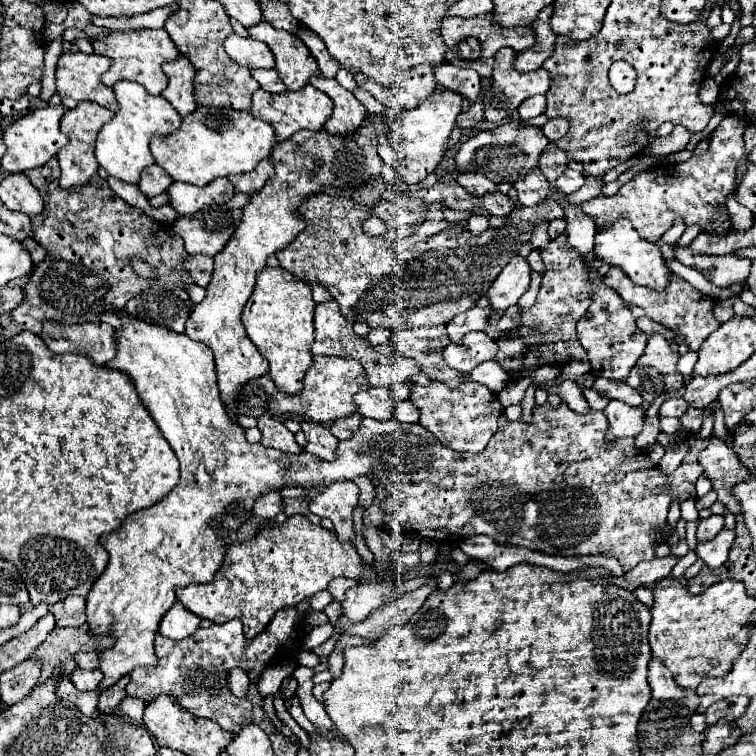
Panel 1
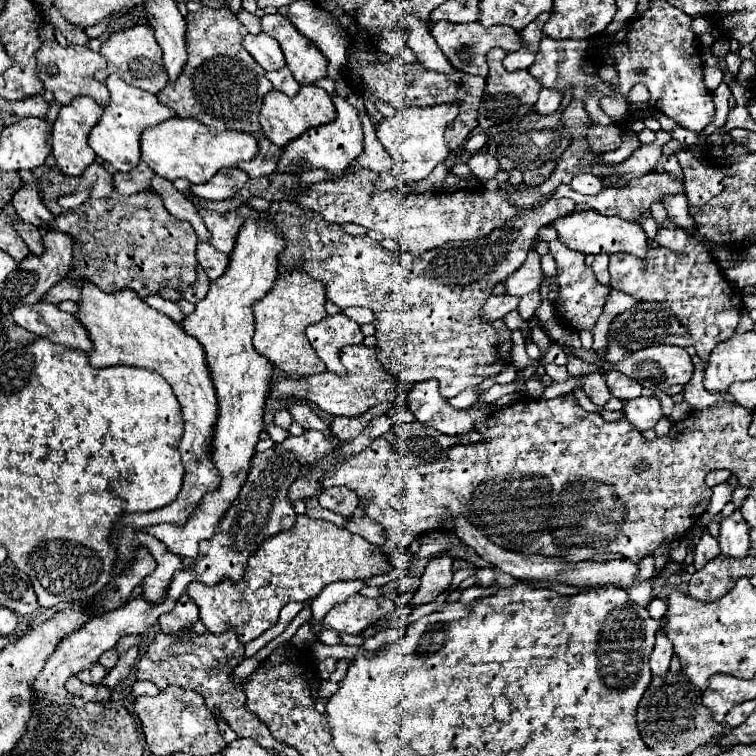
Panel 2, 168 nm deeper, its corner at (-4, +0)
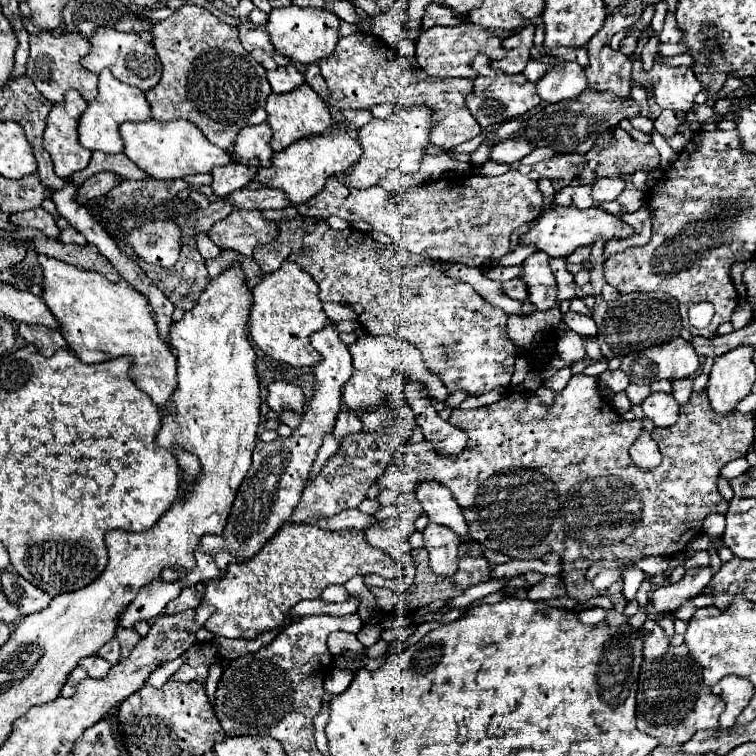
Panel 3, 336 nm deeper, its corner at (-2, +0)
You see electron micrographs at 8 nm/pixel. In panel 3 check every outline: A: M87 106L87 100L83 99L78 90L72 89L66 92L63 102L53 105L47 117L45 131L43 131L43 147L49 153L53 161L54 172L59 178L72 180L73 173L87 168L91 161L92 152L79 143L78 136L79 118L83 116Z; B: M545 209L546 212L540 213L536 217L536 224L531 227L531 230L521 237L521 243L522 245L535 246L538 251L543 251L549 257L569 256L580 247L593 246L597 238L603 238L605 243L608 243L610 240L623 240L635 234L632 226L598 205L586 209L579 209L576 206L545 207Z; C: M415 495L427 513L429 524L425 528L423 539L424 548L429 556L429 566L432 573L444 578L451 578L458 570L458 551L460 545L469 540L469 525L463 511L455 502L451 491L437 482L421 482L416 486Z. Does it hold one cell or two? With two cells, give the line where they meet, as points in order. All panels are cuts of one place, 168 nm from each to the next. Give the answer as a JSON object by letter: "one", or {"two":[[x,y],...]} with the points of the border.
{"A":"one","B":"one","C":{"two":[[429,522],[446,525],[458,535],[463,543]]}}

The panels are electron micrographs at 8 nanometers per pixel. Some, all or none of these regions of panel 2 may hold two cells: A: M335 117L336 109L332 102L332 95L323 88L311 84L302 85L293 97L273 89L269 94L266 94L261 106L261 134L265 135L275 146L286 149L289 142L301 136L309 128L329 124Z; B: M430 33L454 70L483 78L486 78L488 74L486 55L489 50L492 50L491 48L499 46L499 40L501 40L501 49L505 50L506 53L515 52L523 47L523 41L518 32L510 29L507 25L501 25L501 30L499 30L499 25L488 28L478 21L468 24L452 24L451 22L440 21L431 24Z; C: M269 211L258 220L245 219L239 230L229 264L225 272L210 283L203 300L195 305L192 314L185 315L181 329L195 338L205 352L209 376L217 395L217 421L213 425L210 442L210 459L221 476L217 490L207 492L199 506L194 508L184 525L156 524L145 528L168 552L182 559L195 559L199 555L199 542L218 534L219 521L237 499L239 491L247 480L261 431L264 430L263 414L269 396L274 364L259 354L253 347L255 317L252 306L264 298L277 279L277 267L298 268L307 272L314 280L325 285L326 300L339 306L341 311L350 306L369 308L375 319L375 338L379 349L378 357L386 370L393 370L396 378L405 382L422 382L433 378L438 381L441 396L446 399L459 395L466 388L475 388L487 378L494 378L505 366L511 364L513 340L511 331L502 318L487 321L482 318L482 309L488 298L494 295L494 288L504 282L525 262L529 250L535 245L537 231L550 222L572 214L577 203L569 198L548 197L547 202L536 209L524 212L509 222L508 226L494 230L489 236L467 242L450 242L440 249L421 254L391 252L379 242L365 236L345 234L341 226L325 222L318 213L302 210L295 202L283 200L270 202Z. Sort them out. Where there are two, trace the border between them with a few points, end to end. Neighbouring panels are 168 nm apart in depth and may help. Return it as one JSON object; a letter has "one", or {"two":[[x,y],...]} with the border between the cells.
{"A":"one","B":"one","C":{"two":[[264,218],[284,240],[284,248],[276,257],[280,264]]}}

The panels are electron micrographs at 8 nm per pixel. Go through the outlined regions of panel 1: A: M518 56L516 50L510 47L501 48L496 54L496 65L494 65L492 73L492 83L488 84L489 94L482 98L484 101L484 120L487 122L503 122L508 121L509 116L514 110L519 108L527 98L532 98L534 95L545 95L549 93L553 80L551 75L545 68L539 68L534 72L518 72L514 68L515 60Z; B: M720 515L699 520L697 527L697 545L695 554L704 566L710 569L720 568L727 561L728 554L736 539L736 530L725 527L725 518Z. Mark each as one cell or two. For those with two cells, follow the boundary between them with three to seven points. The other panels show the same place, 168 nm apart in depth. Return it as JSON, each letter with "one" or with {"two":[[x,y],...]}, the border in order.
{"A":"one","B":{"two":[[725,528],[723,527],[711,538],[697,541]]}}

